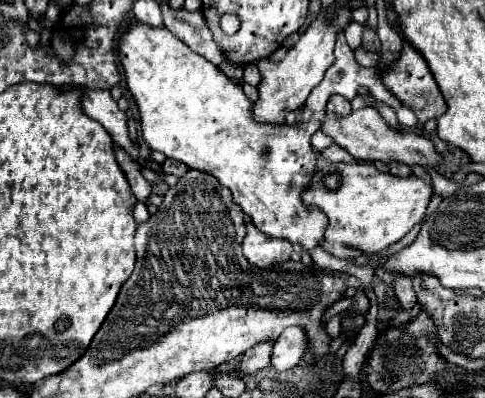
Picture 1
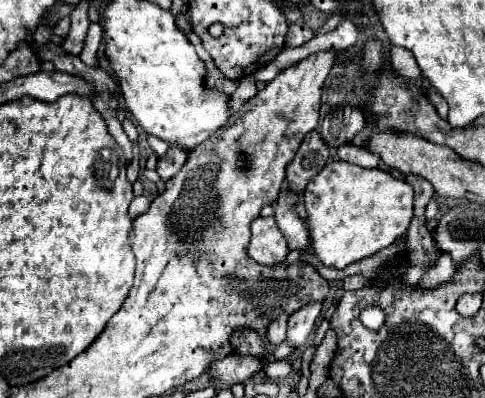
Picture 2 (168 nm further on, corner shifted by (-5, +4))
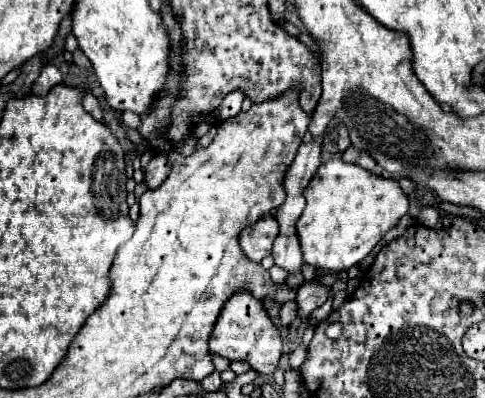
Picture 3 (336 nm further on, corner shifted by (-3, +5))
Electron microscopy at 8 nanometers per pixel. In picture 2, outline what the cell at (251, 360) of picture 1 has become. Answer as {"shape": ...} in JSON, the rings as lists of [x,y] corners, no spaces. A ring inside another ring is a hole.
{"shape":[[[280,313],[270,325],[268,325],[268,337],[272,345],[280,345],[286,339],[286,323],[288,323],[288,313]]]}

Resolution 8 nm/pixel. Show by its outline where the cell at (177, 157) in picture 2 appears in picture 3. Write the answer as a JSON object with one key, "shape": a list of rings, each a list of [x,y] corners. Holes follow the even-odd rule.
{"shape":[[[154,156],[150,160],[150,164],[144,170],[144,178],[146,178],[146,186],[148,188],[156,188],[160,186],[166,176],[170,172],[170,158],[168,156]]]}

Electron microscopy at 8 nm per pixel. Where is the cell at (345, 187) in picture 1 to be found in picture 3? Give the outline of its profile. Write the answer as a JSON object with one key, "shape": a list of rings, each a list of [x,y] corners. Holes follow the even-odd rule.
{"shape":[[[338,156],[320,164],[316,176],[304,190],[304,198],[306,208],[296,224],[304,262],[334,272],[348,270],[364,260],[410,208],[408,196],[396,180],[376,176]]]}

